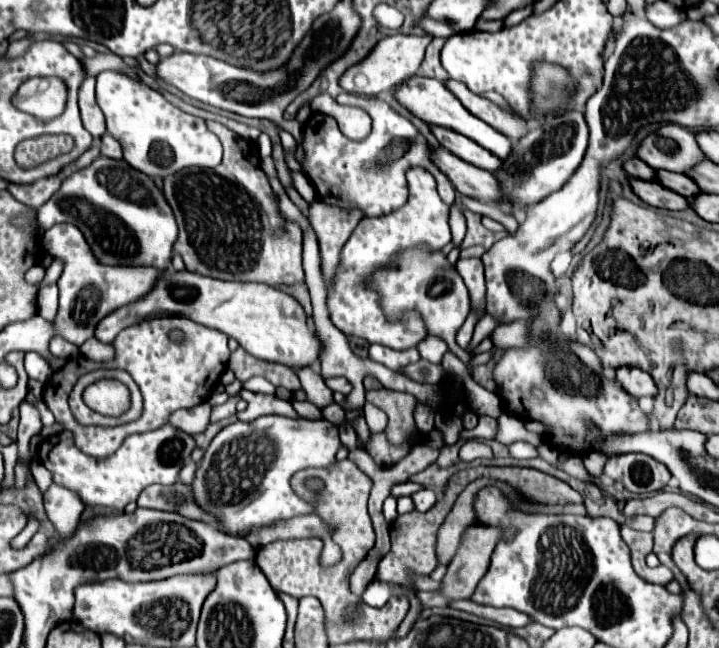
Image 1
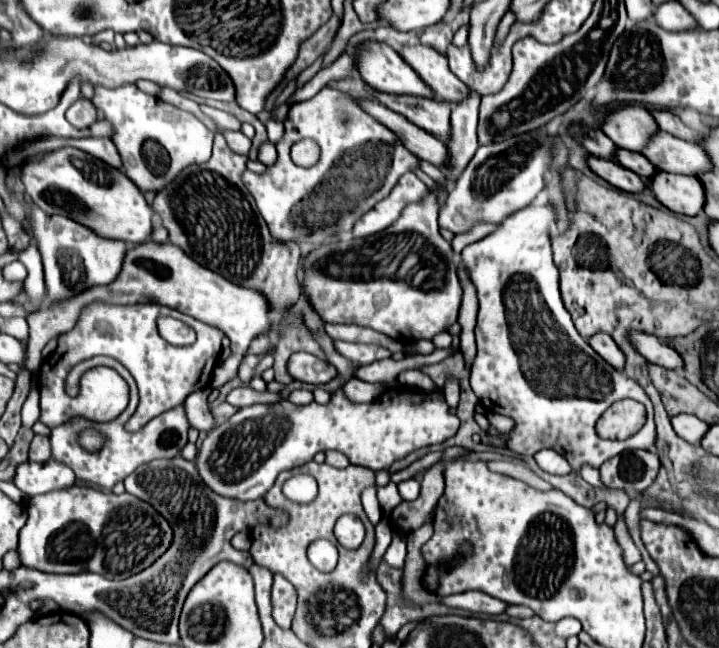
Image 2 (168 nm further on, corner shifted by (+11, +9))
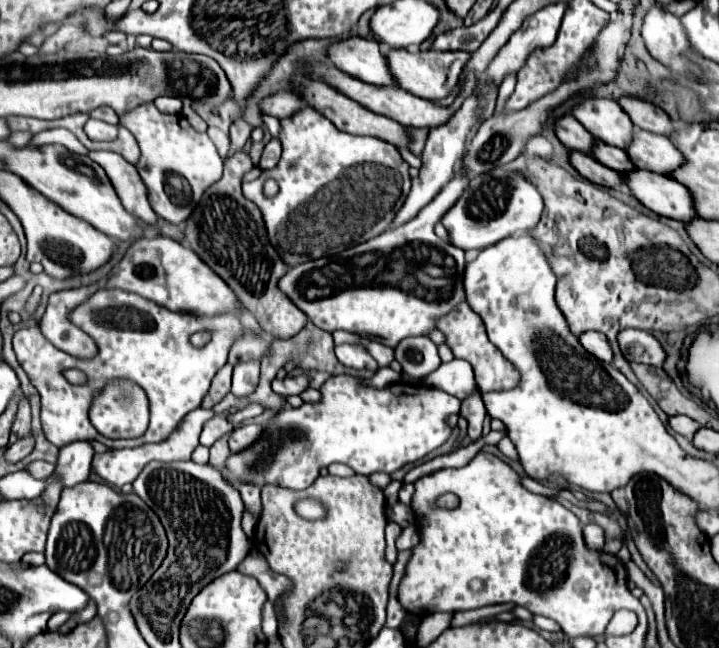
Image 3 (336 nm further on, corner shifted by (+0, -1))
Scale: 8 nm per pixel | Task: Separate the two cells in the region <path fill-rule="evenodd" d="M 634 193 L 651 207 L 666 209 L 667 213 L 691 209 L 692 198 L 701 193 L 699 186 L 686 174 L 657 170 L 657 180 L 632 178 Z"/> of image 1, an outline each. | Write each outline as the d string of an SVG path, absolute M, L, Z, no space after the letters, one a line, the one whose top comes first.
M657 170L657 180L663 187L675 191L687 199L698 197L701 193L699 186L686 174L672 173L671 171Z
M632 178L630 181L634 193L642 199L644 203L651 207L666 209L667 213L673 213L677 211L687 211L691 209L691 199L683 197L666 189L659 183L659 181L643 181L641 179Z

